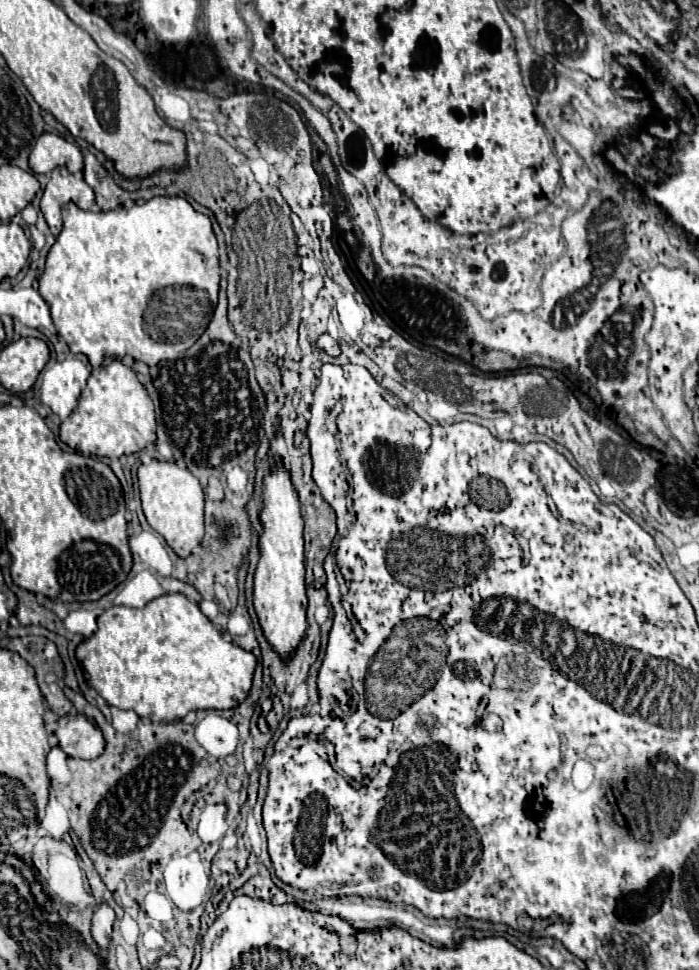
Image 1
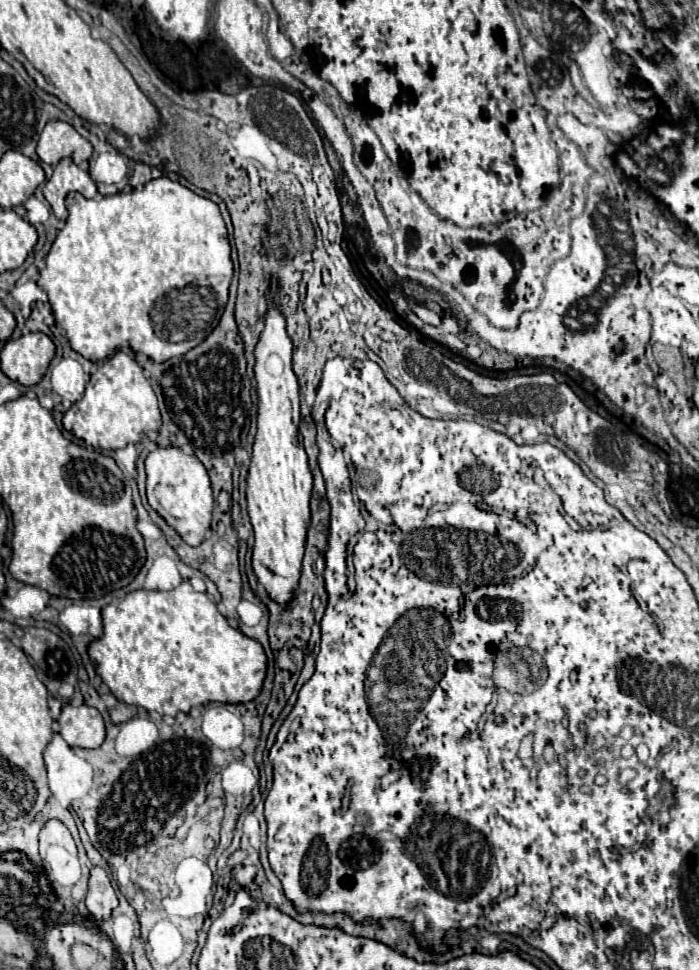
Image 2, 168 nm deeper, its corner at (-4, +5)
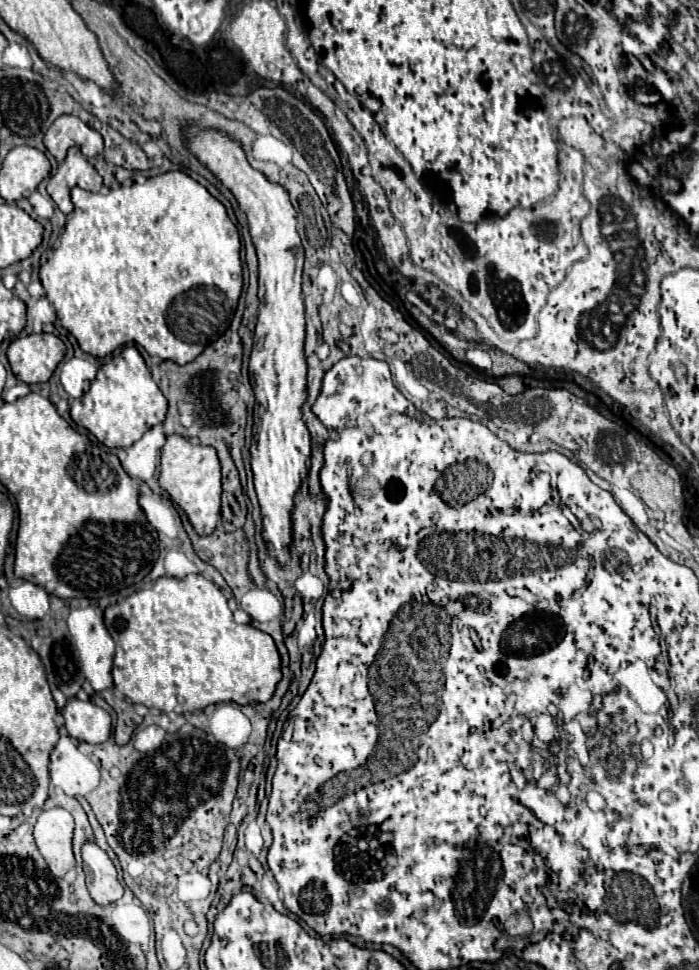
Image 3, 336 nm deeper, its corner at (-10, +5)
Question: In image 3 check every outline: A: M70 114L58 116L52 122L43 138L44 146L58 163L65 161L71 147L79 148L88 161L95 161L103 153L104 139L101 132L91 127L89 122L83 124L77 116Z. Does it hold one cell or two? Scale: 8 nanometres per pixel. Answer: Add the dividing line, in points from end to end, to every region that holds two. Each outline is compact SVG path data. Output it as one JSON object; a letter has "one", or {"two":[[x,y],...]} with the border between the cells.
{"A":"one"}

